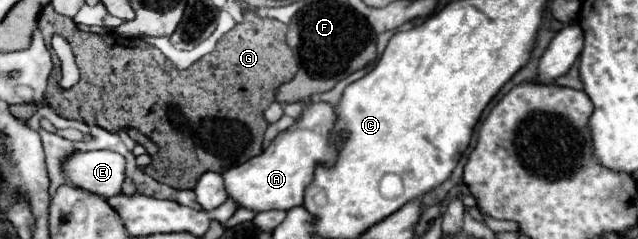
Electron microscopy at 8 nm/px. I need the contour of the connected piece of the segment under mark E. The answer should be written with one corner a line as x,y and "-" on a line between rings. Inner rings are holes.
115,151
77,153
65,163
65,171
77,187
101,197
113,197
121,193
125,181
125,157

